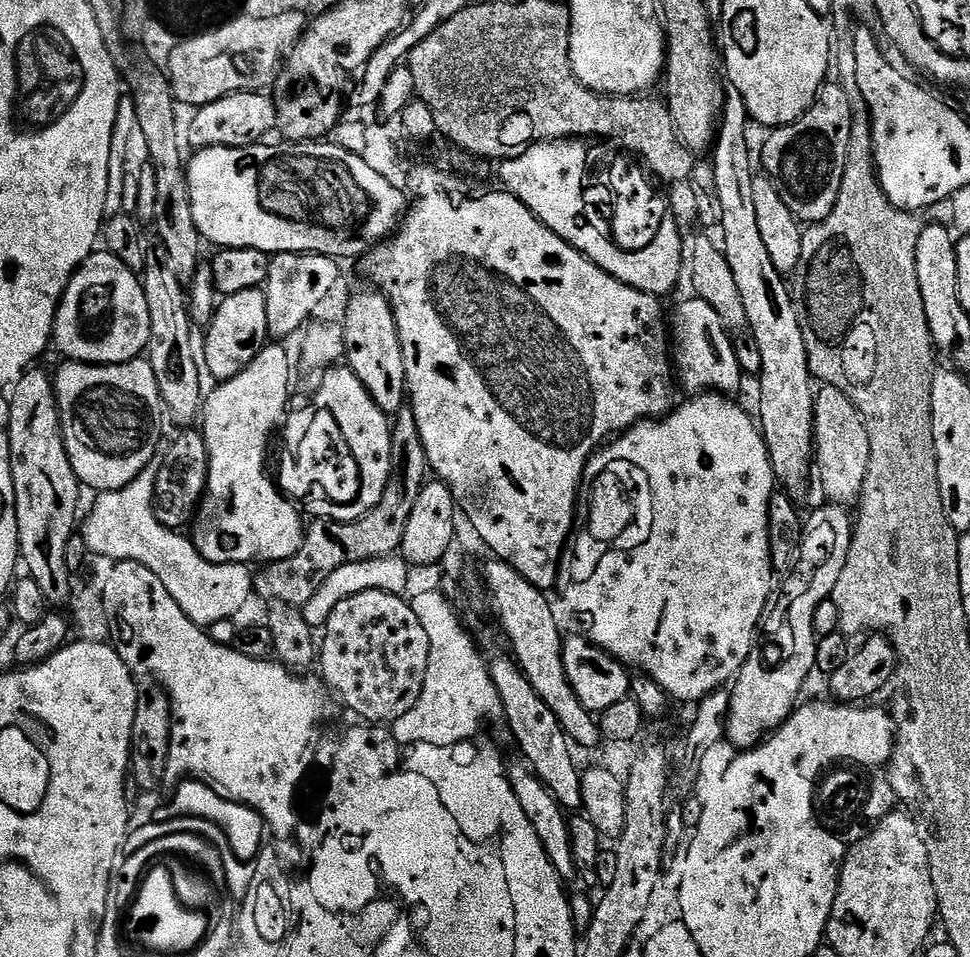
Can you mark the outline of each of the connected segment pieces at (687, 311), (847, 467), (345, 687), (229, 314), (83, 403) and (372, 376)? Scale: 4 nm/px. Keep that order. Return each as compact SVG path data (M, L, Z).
M699 298L681 299L676 313L670 316L670 348L674 353L674 372L684 383L688 394L700 394L705 390L715 390L720 394L735 393L740 384L740 360L736 357L736 348L732 345L729 329L720 321L720 315L706 301Z
M835 386L819 389L814 402L814 468L820 472L820 484L833 504L852 506L859 501L868 477L870 438L860 409L842 389Z
M366 590L362 594L354 594L346 598L346 602L338 602L338 606L334 606L334 614L330 614L322 635L324 644L322 640L318 648L319 675L333 693L336 691L340 695L337 696L339 703L356 718L376 726L384 726L402 718L406 710L416 705L426 682L430 638L426 638L426 630L422 630L418 614L414 614L411 603L404 596L395 596L382 590Z
M260 288L242 290L233 296L224 296L216 305L216 313L212 323L207 327L208 337L202 340L202 364L213 376L213 381L232 380L269 343L267 328L267 298Z
M137 358L130 362L122 362L121 364L82 364L79 362L64 362L60 368L60 373L54 376L54 391L56 401L60 409L60 427L64 434L64 445L68 451L68 457L72 463L72 468L76 472L76 478L81 485L96 488L97 493L113 492L122 486L126 486L130 482L134 482L134 478L138 478L138 474L142 474L142 470L151 460L157 459L160 448L160 412L162 416L162 397L160 395L160 387L158 386L158 378L154 374L154 366L151 359Z
M360 292L351 297L342 321L344 350L347 367L366 386L376 405L384 412L395 414L405 407L408 383L406 366L402 358L402 342L398 338L398 326L392 306L383 292Z

